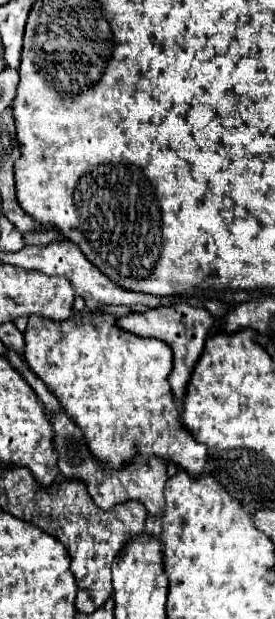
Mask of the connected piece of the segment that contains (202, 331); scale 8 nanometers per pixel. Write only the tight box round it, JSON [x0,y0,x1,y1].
[116,302,214,402]

